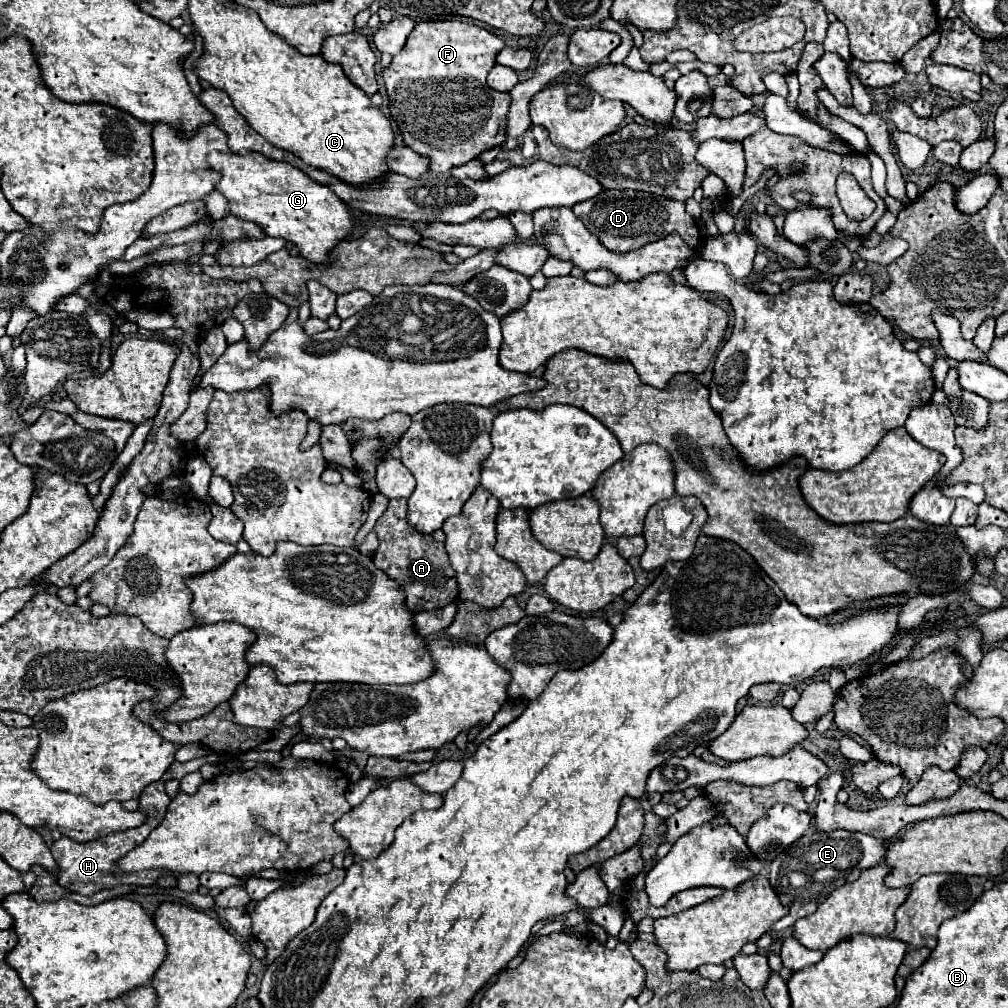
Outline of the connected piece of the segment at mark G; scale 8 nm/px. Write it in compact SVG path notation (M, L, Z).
M227 153L227 155L211 155L211 167L215 167L215 171L221 173L217 191L229 199L229 207L235 217L259 225L265 231L265 235L269 235L269 237L281 237L285 241L291 241L299 249L299 255L315 265L327 263L331 249L335 249L337 243L341 243L343 239L347 239L353 233L355 221L353 221L347 205L329 187L313 181L307 173L303 173L301 169L297 169L285 161L263 159L263 155L259 155L259 153L255 153L255 155Z

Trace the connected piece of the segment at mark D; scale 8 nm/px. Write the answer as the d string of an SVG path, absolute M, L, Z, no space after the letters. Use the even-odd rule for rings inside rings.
M607 189L593 199L577 203L573 213L583 221L583 225L609 249L615 253L635 251L651 241L659 241L671 233L679 233L693 249L699 249L703 237L695 219L685 211L685 203L675 203L675 199L663 199L661 195L647 195L641 191L615 191Z

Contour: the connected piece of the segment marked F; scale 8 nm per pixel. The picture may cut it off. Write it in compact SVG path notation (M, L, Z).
M421 21L421 23L415 25L415 29L411 31L411 35L407 37L405 47L393 57L391 65L383 69L383 79L385 79L385 85L387 85L387 95L391 97L391 117L399 125L399 129L403 133L403 139L405 139L405 145L411 147L413 151L419 151L421 155L427 155L431 159L431 173L447 173L449 169L465 165L467 161L479 157L483 151L493 149L493 147L505 143L505 139L507 139L507 113L509 113L511 99L509 99L509 93L499 93L499 91L495 91L495 89L491 89L487 85L487 73L495 65L495 57L497 57L497 53L503 47L505 47L503 39L499 39L497 35L493 35L487 29L477 27L473 23L463 23L463 21Z

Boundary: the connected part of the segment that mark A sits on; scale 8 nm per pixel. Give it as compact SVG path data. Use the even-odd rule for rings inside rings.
M391 499L387 511L375 525L379 537L379 549L373 555L373 563L385 571L391 579L403 585L407 593L407 607L413 613L445 607L457 599L457 579L449 563L443 543L437 543L431 535L415 531L407 523L407 499Z

